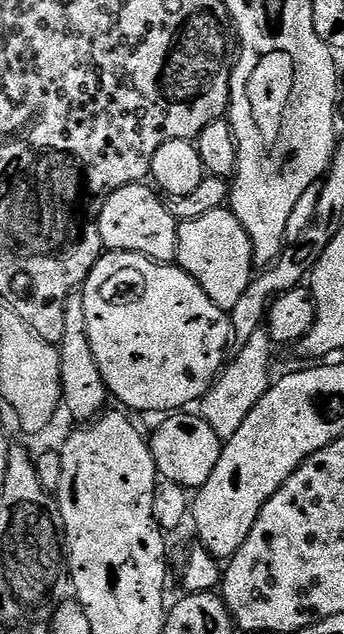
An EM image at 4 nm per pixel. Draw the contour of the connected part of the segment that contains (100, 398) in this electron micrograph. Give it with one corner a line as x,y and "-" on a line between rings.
73,294
64,301
66,310
66,326
64,336
58,345
60,350
60,386
62,404
76,422
91,422
105,411
104,403
110,400
110,393
102,374
98,370
98,362
94,358
94,350
90,350
90,338
86,334
86,310
83,295

